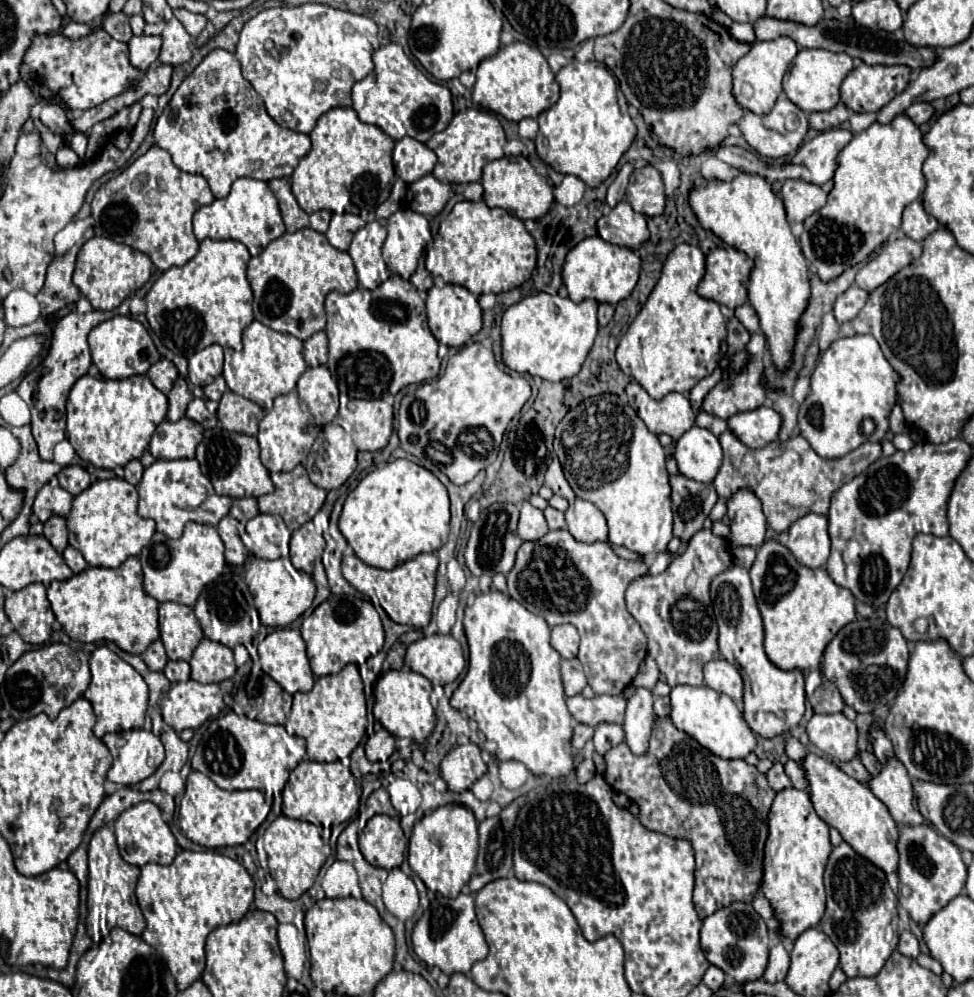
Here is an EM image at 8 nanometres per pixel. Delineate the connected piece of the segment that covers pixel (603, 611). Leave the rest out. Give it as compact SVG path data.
M566 529L548 531L542 539L524 541L520 545L516 555L516 565L508 573L508 595L534 615L544 617L550 627L562 623L574 625L582 637L578 661L584 665L588 685L594 689L596 695L620 695L622 689L634 681L638 667L646 657L646 635L636 623L636 619L632 619L632 615L628 613L624 601L628 585L646 573L648 565L618 557L608 543L590 545L576 541Z

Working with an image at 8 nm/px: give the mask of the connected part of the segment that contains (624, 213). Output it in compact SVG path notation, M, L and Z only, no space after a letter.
M620 201L608 215L600 217L596 227L604 241L628 249L640 249L650 235L644 215L636 213L628 201Z

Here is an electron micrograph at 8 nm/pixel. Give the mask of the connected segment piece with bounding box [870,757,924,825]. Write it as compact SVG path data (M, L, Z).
M892 757L884 763L882 773L870 779L870 789L888 807L892 819L898 825L924 823L924 817L914 807L912 781L908 777L908 771L898 759Z

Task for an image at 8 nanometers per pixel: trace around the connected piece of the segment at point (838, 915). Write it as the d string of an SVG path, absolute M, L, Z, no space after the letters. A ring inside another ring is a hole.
M848 843L832 849L826 873L826 911L820 929L832 939L840 951L840 967L846 977L872 977L898 945L898 911L882 869L858 855Z

